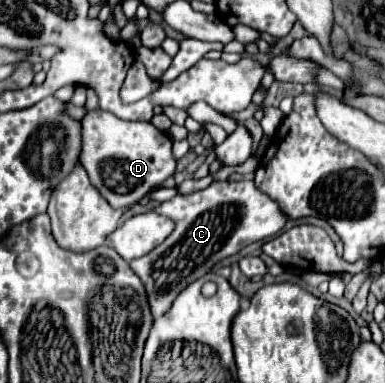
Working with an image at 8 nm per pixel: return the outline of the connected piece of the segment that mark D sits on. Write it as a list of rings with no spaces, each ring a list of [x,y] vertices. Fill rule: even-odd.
[[[102,108],[90,110],[82,120],[80,164],[88,172],[92,186],[108,200],[112,208],[122,208],[140,200],[154,186],[176,172],[172,140],[150,122],[128,122]]]

